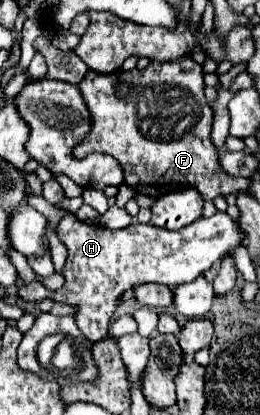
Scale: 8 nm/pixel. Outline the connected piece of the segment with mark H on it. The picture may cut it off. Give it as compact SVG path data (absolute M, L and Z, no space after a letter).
M216 212L212 218L194 220L180 230L166 230L152 224L130 224L120 230L108 230L98 224L80 222L74 214L68 214L58 222L56 234L68 250L66 266L60 272L66 278L64 288L48 292L42 282L36 280L20 288L16 296L26 302L52 298L54 302L74 306L78 330L90 342L98 342L108 336L110 318L114 316L114 310L126 290L148 282L166 284L170 288L192 282L244 240L244 232L238 222L226 212Z

